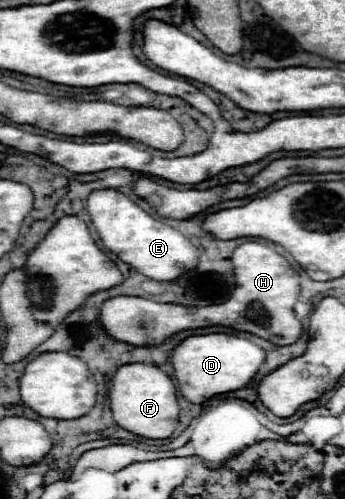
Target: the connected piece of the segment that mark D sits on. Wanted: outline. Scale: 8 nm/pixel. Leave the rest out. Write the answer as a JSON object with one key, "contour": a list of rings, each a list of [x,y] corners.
{"contour":[[[221,332],[189,336],[183,342],[179,342],[169,356],[179,390],[185,396],[185,400],[193,404],[203,404],[211,396],[243,388],[257,374],[263,360],[265,352],[257,344],[249,342],[247,338]]]}

